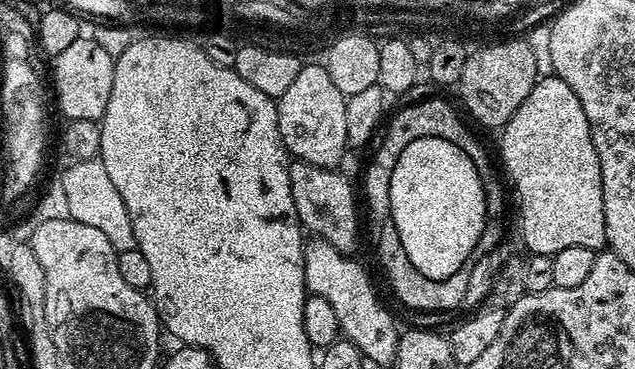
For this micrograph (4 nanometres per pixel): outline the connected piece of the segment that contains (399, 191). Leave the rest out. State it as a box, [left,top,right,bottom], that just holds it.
[388,137,488,281]

